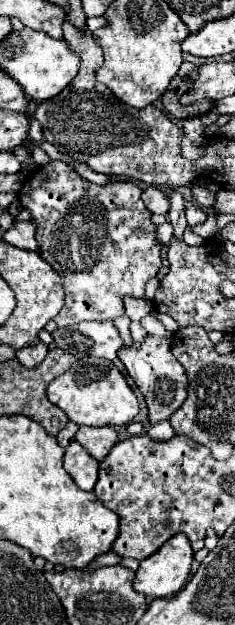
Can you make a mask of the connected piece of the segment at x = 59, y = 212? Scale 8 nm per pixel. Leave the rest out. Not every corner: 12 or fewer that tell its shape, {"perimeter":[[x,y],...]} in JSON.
{"perimeter":[[62,161],[18,199],[62,277],[58,327],[124,315],[162,267],[132,181]]}

